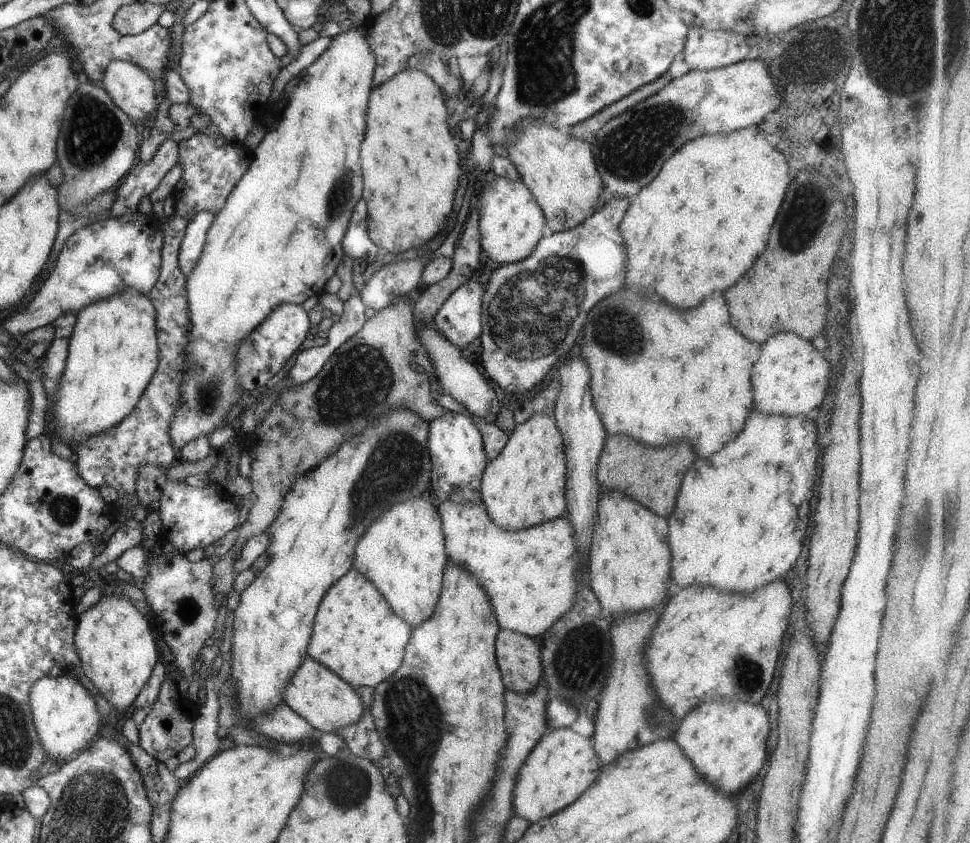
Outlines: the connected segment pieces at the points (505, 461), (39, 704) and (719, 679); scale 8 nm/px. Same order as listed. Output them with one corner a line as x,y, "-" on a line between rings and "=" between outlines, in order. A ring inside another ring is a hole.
535,413
528,417
521,424
516,424
513,429
513,433
508,436
507,442
503,445
500,453
494,458
488,461
485,465
484,471
482,472
480,478
480,495
482,496
482,502
486,508
488,517
502,529
507,529
509,531
516,531
521,529
526,529
536,524
541,524
542,522
564,516
566,510
566,502
564,497
565,490
565,478
566,475
566,462
564,459
562,438
560,432
558,431
556,420
553,416
543,413
=
66,671
56,678
41,677
32,684
30,689
30,708
32,712
33,724
38,734
40,744
45,747
45,752
49,758
62,762
65,756
84,749
89,742
99,738
98,732
102,724
102,718
98,713
98,708
89,691
81,685
77,678
66,676
=
777,578
749,594
721,592
713,586
687,586
677,594
674,591
665,612
659,615
659,622
653,628
653,636
647,646
647,672
651,686
661,702
673,712
673,718
683,718
689,708
707,700
729,698
751,704
759,702
771,684
789,612
791,596
783,578

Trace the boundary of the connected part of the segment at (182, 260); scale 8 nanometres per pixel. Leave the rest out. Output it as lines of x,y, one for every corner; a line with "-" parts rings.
209,211
198,212
187,223
178,252
178,263
186,277
199,260
207,229
211,226
214,214

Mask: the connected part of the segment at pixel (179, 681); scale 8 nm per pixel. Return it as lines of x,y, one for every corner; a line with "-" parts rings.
177,666
169,676
167,682
160,683
151,710
138,726
138,739
136,740
143,751
163,764
171,756
175,757
184,746
191,744
193,721
201,706
199,702
193,703
185,697
188,684
180,675

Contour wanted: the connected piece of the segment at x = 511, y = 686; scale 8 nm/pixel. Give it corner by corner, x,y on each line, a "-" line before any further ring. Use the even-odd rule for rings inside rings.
499,629
494,653
503,678
503,684
511,692
529,692
542,676
540,650
533,637

